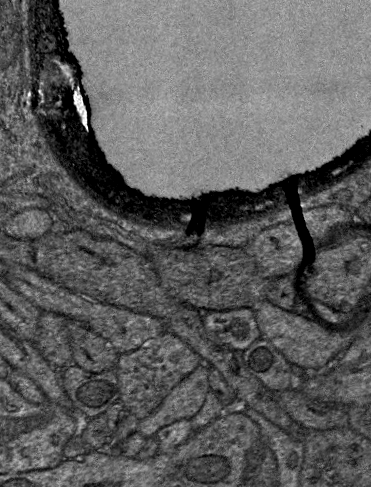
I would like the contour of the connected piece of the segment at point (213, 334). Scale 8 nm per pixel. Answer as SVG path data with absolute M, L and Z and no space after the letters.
M253 308L205 312L202 320L210 340L231 350L243 352L261 338Z

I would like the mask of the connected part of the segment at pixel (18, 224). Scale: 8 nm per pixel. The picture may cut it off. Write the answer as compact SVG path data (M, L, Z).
M31 208L12 216L1 229L11 238L34 240L48 233L53 222L54 216L48 210Z

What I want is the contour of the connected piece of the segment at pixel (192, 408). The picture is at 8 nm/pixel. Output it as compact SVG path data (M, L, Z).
M201 363L170 391L154 412L138 421L137 431L145 438L154 437L161 428L178 420L191 419L194 417L203 406L206 395L210 391L208 375L209 366L205 363Z

